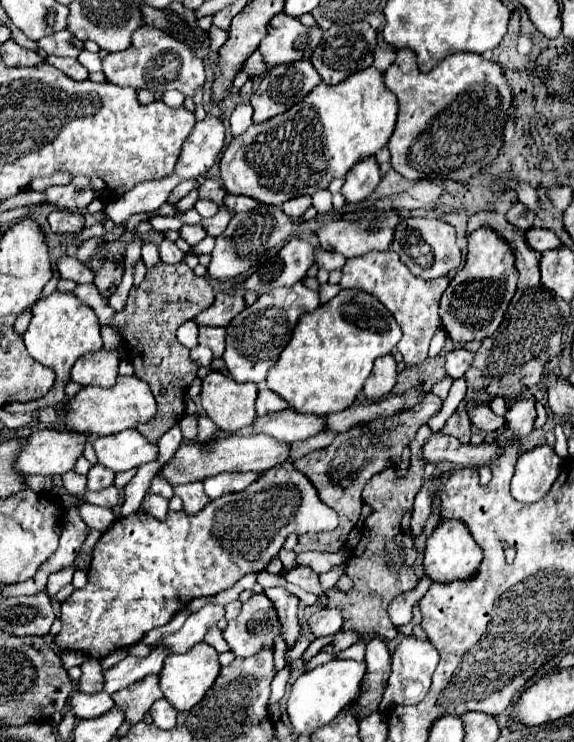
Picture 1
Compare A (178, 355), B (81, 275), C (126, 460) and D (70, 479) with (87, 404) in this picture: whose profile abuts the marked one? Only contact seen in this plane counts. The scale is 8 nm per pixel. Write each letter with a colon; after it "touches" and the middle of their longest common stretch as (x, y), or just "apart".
A: touches (153, 397)
B: apart
C: touches (115, 433)
D: apart

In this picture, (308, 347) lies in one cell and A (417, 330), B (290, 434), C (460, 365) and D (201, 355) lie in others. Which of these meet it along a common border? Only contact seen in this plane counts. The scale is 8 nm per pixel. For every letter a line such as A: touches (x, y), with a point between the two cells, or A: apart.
A: touches (383, 305)
B: touches (305, 414)
C: apart
D: apart

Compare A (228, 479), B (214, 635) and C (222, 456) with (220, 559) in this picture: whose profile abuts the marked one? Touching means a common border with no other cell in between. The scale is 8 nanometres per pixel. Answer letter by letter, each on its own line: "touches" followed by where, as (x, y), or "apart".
A: touches (237, 491)
B: apart
C: touches (272, 467)

